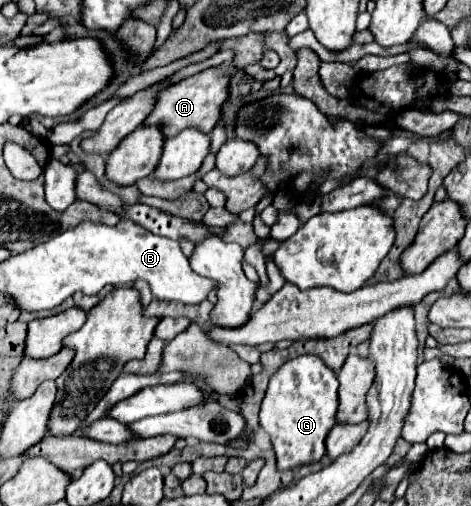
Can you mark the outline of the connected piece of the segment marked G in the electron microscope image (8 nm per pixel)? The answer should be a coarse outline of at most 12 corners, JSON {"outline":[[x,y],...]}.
{"outline":[[318,356],[272,374],[260,426],[278,468],[318,462],[338,380]]}

